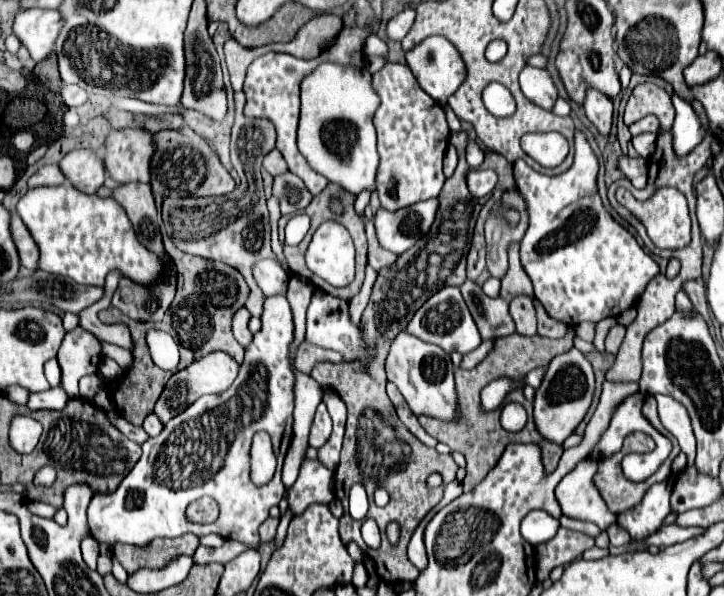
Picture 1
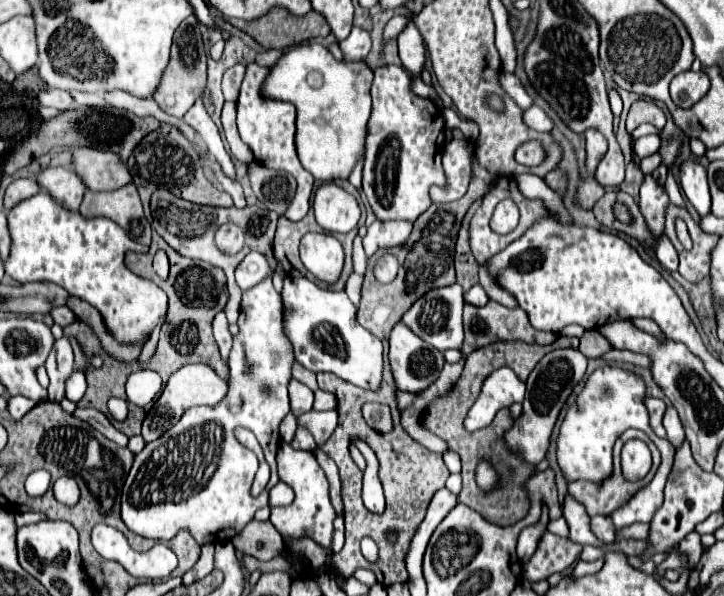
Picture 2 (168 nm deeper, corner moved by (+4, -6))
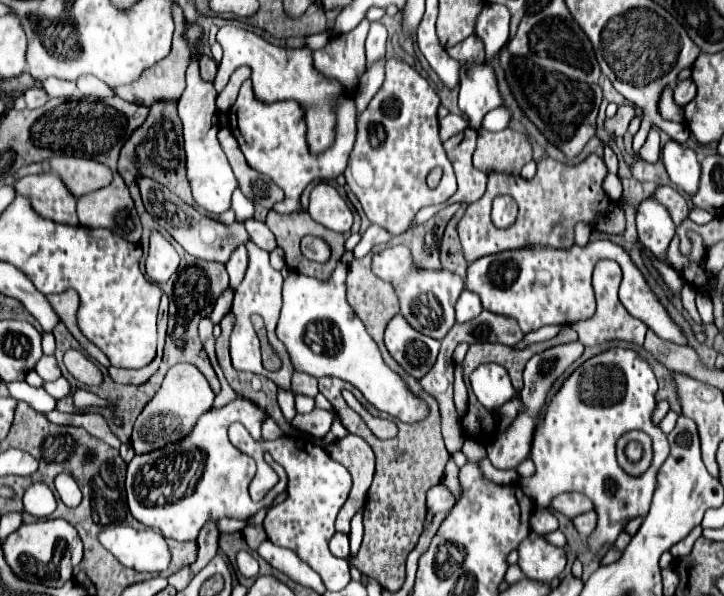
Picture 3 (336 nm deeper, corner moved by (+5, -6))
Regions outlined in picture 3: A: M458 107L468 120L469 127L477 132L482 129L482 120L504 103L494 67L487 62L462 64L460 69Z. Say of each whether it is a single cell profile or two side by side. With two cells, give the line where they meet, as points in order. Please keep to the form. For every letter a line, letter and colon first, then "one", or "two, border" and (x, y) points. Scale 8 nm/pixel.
A: one

